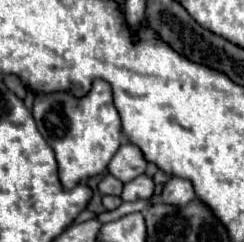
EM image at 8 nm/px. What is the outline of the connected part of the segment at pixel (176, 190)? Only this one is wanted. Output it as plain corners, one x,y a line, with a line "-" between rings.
172,177
162,189
162,203
168,203
168,205
174,205
174,207
184,207
194,197
196,197
196,193
192,189
192,183
186,181
186,179

